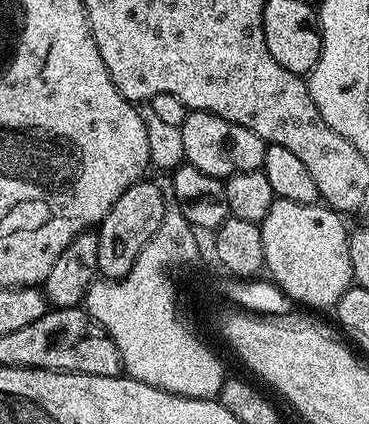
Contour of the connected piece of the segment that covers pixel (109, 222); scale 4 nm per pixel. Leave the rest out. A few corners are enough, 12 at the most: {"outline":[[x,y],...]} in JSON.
{"outline":[[130,185],[98,224],[97,272],[126,274],[164,216],[165,188]]}

